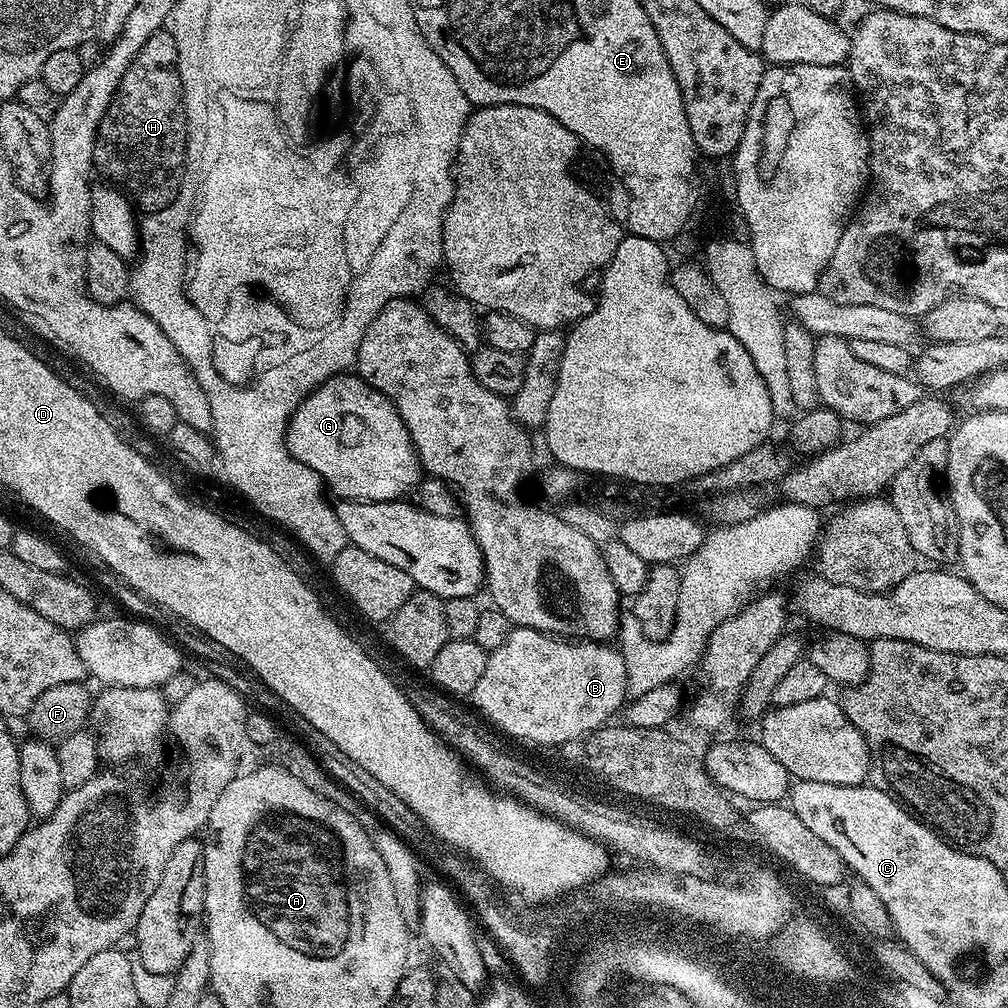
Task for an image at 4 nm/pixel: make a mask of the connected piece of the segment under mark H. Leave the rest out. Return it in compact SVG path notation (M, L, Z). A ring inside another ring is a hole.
M161 30L146 38L146 46L138 50L138 58L126 66L122 82L112 96L110 106L102 118L94 142L95 171L100 172L105 181L111 182L128 198L141 213L157 212L180 193L182 181L180 175L186 172L188 159L188 127L184 117L184 107L177 97L178 49L174 44L171 31Z

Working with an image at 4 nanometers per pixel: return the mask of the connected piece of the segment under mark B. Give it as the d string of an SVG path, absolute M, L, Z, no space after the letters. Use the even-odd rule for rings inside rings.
M513 627L510 638L489 652L486 671L470 697L475 711L495 726L505 737L517 736L532 744L561 746L589 732L607 725L616 711L623 709L628 691L628 674L624 665L624 653L619 647L599 640L561 638L555 634L539 632L533 628Z

